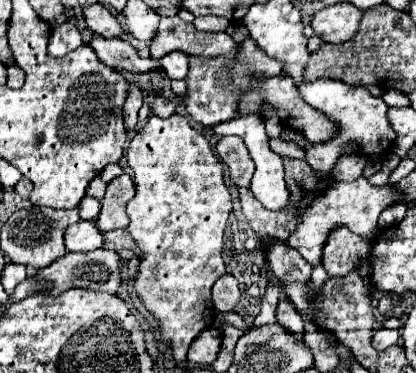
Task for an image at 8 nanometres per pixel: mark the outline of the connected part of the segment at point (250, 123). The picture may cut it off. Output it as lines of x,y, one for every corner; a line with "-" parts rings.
244,114
244,116
238,116
238,118
232,118
232,120
226,120
226,122
220,122
216,126
212,126
214,134
216,136
226,136
226,134
236,134
244,140
254,164
256,164
256,172
252,176
252,184
250,184
250,190
254,192
254,196
268,208
268,210
280,210
286,206
288,202
288,190
286,190
286,184
284,184
284,164
282,164
282,158
272,152
270,144
268,144
268,134
264,130
264,118
260,114

